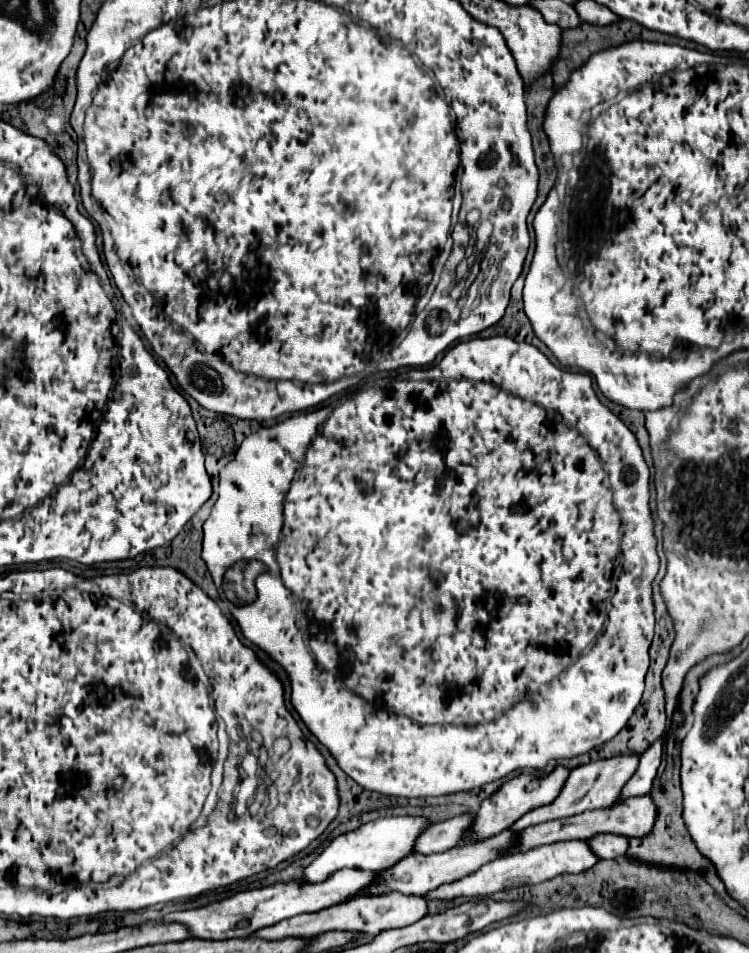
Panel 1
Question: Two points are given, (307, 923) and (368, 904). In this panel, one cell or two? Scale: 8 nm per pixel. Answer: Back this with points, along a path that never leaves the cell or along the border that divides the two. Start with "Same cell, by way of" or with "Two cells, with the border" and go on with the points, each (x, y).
Same cell, by way of (351, 909)

